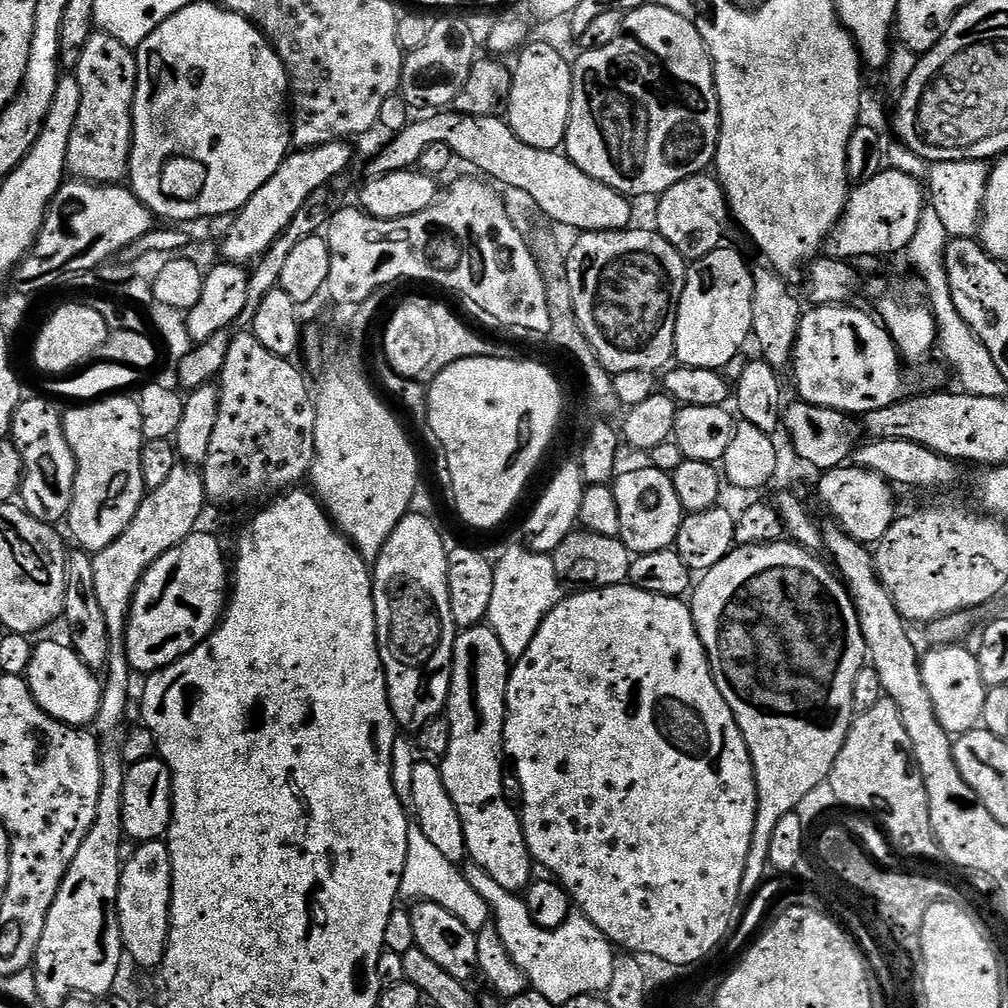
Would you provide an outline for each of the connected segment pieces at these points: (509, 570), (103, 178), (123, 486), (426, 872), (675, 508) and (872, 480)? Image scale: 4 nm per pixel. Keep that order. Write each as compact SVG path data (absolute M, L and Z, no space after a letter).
M525 545L510 547L495 563L493 597L490 598L487 625L498 635L511 661L520 659L534 640L541 622L564 598L551 555L533 553Z
M93 31L74 66L74 74L82 90L82 106L78 106L78 119L66 150L68 172L89 184L127 181L132 161L132 107L138 82L135 51L106 32Z
M112 396L95 402L84 402L72 406L69 412L63 413L66 442L70 442L70 450L76 459L76 477L74 478L74 494L70 502L70 510L66 517L66 525L72 531L79 547L89 554L106 550L130 526L134 514L138 514L138 506L144 501L146 489L142 482L142 450L144 435L142 434L142 414L140 405L128 396Z
M415 822L409 823L407 832L406 866L403 867L400 896L408 902L428 900L443 909L449 910L456 918L465 923L466 928L478 934L489 925L492 913L487 902L466 882L464 873L441 853L429 841Z
M651 466L623 472L614 480L618 518L622 518L622 530L618 539L633 554L650 554L673 547L686 513L682 502L678 502L671 475Z
M855 466L831 468L819 478L820 500L824 503L825 510L832 515L829 517L858 543L865 546L879 544L886 530L890 530L892 523L898 519L893 485L869 468Z

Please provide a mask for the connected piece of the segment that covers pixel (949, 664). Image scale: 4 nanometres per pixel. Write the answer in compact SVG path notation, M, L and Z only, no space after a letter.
M932 646L929 647L929 652L923 653L920 669L922 670L922 682L926 682L926 690L930 693L930 702L934 702L934 714L938 714L938 722L942 722L942 726L948 731L948 735L955 738L957 736L963 736L965 732L972 731L973 728L977 727L982 721L982 706L986 702L986 694L988 688L985 685L984 679L982 678L982 670L978 666L976 661L976 652L970 650L967 652L967 647L964 646Z

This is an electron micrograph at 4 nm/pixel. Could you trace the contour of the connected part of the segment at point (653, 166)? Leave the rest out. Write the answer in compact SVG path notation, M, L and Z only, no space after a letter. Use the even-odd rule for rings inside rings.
M646 2L638 10L624 13L622 22L622 34L610 42L610 46L601 48L589 48L581 51L580 57L572 64L572 109L568 119L568 129L562 148L567 156L590 178L610 186L614 190L623 192L629 198L636 196L659 197L660 193L670 190L678 182L682 182L691 176L701 175L704 168L713 163L716 158L716 143L720 137L720 103L716 97L716 79L712 73L712 59L708 53L708 47L704 44L704 39L699 27L689 17L682 14L674 14L674 10L666 10L658 6L655 2Z

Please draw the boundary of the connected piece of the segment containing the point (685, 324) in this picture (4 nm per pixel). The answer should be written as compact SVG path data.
M718 247L702 259L691 261L676 319L675 359L683 367L722 370L730 358L741 355L740 347L752 336L752 268L742 253L728 247Z

